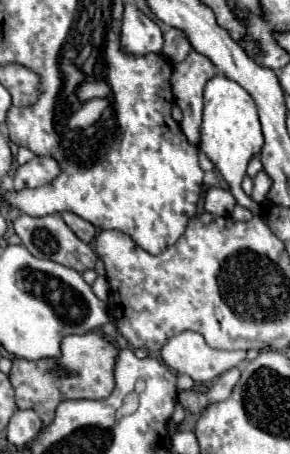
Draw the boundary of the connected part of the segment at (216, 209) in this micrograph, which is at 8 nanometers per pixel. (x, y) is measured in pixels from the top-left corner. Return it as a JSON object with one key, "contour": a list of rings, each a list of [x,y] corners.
{"contour":[[[214,187],[214,189],[210,189],[206,193],[204,207],[206,207],[206,211],[210,211],[214,215],[222,215],[222,217],[230,215],[232,209],[234,209],[234,205],[236,205],[236,199],[234,199],[234,195],[230,191]]]}

